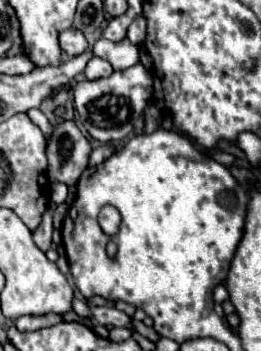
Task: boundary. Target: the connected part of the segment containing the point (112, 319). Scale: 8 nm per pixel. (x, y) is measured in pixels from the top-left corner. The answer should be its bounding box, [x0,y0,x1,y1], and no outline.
[91,306,135,330]

